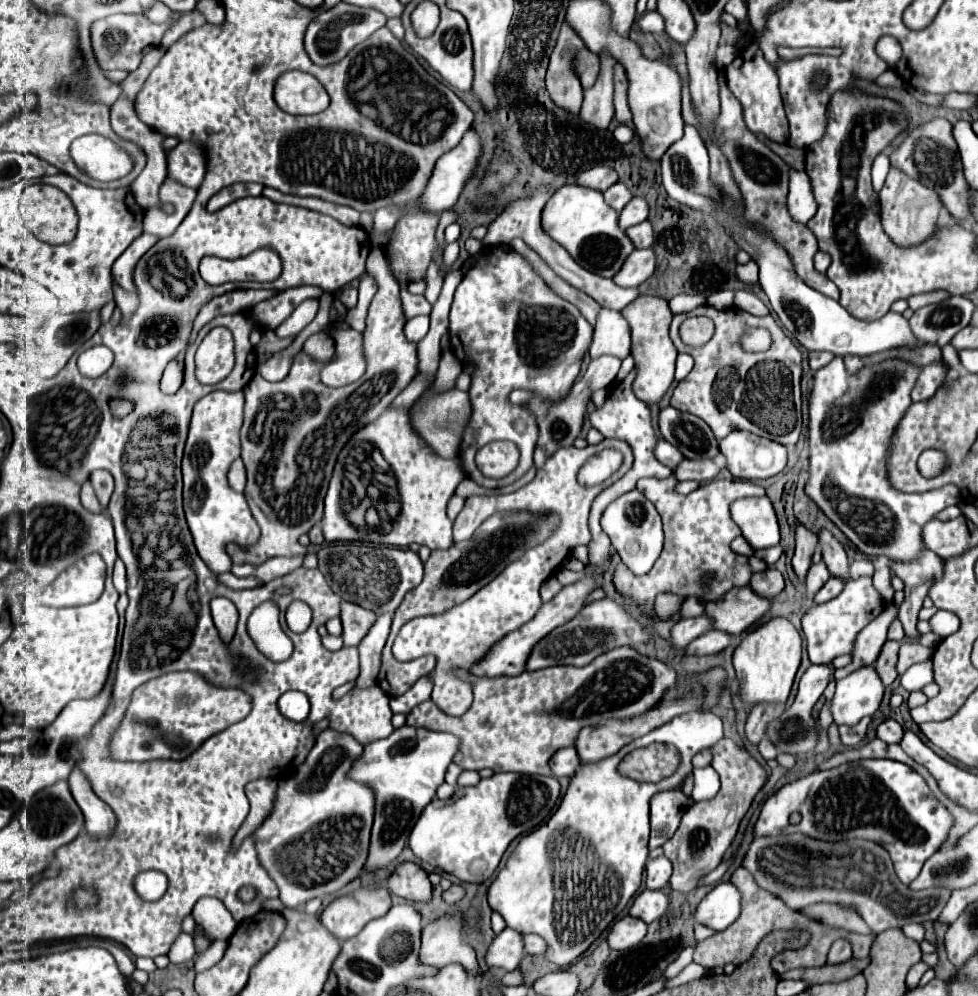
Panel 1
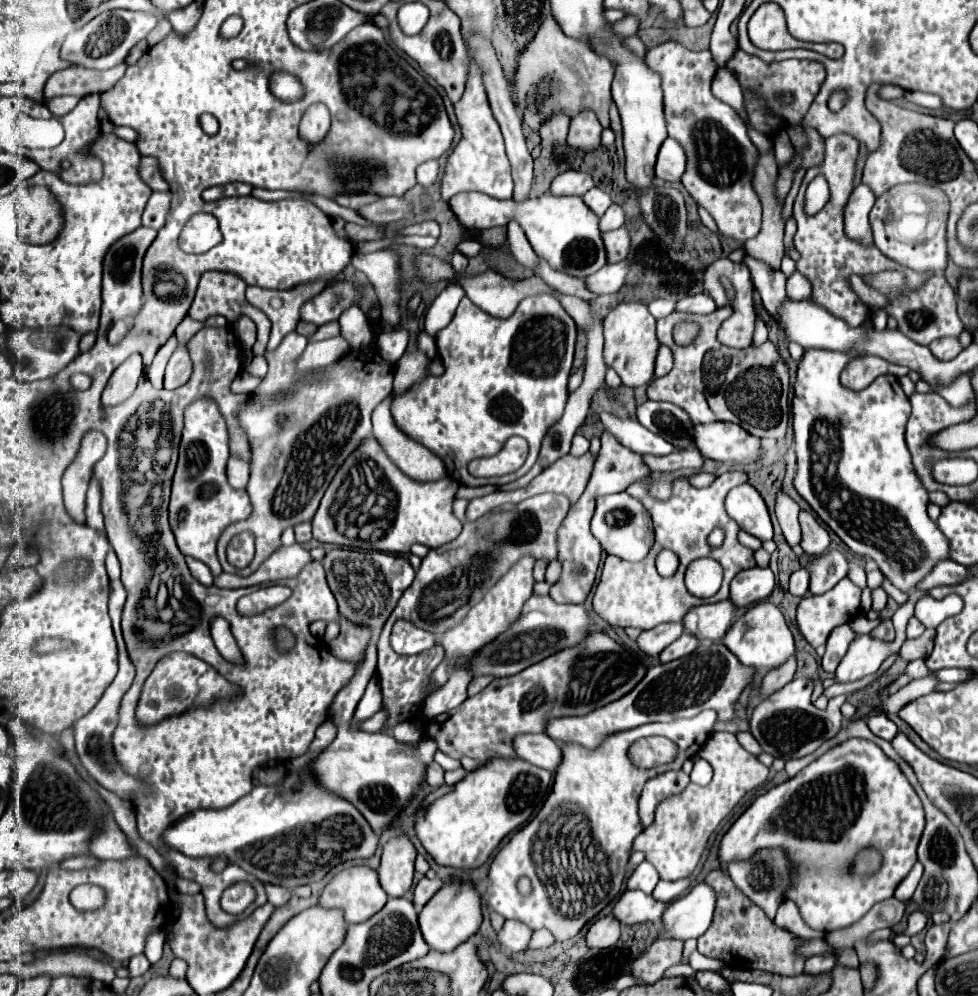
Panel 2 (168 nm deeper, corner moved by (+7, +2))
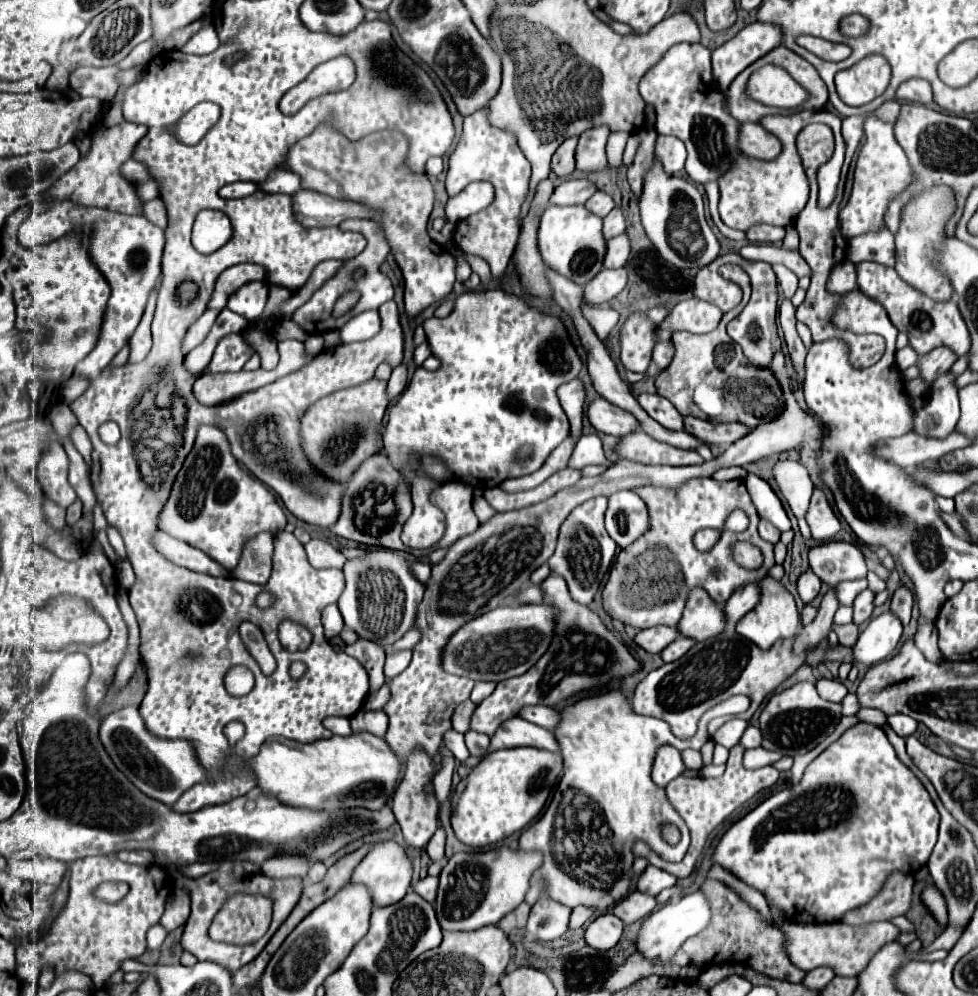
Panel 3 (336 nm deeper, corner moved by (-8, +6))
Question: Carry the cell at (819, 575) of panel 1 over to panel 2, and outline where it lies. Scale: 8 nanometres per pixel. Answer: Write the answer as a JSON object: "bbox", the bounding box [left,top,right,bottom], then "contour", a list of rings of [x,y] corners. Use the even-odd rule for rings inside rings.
{"bbox":[790,569,810,597],"contour":[[[798,569],[792,573],[792,577],[790,577],[790,593],[792,595],[804,597],[804,593],[808,591],[808,585],[810,585],[810,571],[808,569]]]}

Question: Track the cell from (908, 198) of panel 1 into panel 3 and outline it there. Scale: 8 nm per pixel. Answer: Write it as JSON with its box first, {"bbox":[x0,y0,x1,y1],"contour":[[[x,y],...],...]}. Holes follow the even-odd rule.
{"bbox":[895,187,955,303],"contour":[[[949,187],[925,189],[913,201],[909,201],[907,207],[903,209],[901,227],[899,227],[899,233],[895,235],[895,245],[897,245],[895,271],[897,271],[897,275],[907,285],[917,289],[919,293],[931,297],[933,301],[941,301],[941,303],[945,303],[947,299],[953,297],[953,289],[951,289],[951,283],[947,281],[947,277],[939,275],[931,267],[929,259],[935,253],[935,249],[939,247],[939,243],[945,239],[943,227],[945,227],[947,219],[953,215],[953,211],[955,211],[955,195]]]}

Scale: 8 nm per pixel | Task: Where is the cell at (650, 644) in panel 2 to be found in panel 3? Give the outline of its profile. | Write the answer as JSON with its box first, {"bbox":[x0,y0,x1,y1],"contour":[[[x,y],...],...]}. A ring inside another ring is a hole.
{"bbox":[633,625,679,653],"contour":[[[657,625],[657,627],[649,627],[649,629],[643,629],[639,631],[633,641],[643,647],[647,653],[661,653],[673,639],[677,639],[679,631],[675,627],[663,627],[663,625]]]}

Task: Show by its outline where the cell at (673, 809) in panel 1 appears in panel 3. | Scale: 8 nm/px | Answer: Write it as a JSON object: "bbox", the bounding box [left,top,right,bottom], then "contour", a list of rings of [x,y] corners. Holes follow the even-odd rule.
{"bbox":[653,745,685,787],"contour":[[[663,745],[655,753],[655,763],[653,763],[653,781],[661,787],[665,787],[671,779],[679,777],[685,771],[685,765],[681,761],[681,755],[675,747]]]}

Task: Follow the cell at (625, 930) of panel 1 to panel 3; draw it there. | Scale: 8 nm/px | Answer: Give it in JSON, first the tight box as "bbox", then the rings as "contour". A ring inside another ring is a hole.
{"bbox":[585,913,623,951],"contour":[[[605,913],[589,923],[589,927],[585,929],[585,941],[589,947],[603,951],[615,947],[621,939],[621,933],[623,923],[613,913]]]}

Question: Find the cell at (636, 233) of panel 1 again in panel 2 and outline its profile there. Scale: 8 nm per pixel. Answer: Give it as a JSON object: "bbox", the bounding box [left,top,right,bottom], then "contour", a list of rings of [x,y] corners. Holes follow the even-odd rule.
{"bbox":[602,227,630,263],"contour":[[[620,227],[620,229],[616,229],[616,231],[606,231],[606,233],[602,235],[602,239],[604,239],[606,251],[608,251],[608,263],[616,263],[616,261],[626,259],[626,255],[628,255],[628,245],[630,245],[628,229],[626,229],[626,227]]]}

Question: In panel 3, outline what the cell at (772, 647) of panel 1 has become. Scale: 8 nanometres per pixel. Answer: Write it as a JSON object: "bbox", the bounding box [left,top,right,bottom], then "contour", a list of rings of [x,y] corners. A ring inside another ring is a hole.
{"bbox":[737,577,799,649],"contour":[[[765,577],[759,581],[759,591],[761,599],[759,605],[753,607],[739,623],[737,623],[737,633],[759,645],[761,649],[769,649],[779,637],[791,637],[799,631],[799,611],[795,607],[793,595],[781,585],[781,581]]]}

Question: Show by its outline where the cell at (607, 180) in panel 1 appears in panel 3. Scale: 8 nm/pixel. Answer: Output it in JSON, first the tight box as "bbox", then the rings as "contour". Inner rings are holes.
{"bbox":[551,179,597,205],"contour":[[[585,179],[563,181],[561,185],[555,187],[555,193],[551,195],[551,205],[581,205],[595,191],[597,191],[597,187]]]}

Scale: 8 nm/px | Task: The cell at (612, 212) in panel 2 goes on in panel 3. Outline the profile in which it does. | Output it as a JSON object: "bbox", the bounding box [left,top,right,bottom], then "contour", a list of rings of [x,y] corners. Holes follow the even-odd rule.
{"bbox":[603,207,625,239],"contour":[[[615,207],[607,217],[603,217],[603,235],[605,239],[611,239],[615,235],[621,235],[625,231],[625,219],[619,207]]]}

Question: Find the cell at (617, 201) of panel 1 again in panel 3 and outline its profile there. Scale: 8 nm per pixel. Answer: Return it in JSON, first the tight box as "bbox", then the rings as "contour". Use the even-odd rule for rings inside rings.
{"bbox":[585,191,615,217],"contour":[[[597,191],[591,199],[587,199],[587,203],[585,203],[585,207],[593,213],[593,215],[599,215],[599,217],[605,217],[613,207],[615,207],[615,203],[613,203],[613,199],[609,197],[609,195],[605,195],[605,193],[601,193],[601,191]]]}

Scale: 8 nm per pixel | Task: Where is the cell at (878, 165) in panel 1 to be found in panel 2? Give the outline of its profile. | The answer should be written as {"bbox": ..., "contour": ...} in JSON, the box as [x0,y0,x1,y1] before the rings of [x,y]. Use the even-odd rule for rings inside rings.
{"bbox":[844,183,876,245],"contour":[[[860,183],[854,193],[850,195],[850,201],[846,205],[846,213],[844,213],[844,223],[846,223],[846,235],[850,239],[860,239],[864,245],[872,243],[872,229],[868,223],[868,213],[874,205],[876,195],[872,195],[872,189],[864,183]]]}

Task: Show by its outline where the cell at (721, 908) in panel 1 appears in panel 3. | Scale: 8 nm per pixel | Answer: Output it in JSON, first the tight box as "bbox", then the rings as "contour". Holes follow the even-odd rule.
{"bbox":[635,891,711,979],"contour":[[[701,891],[683,895],[683,897],[675,899],[675,901],[669,901],[661,909],[653,911],[647,919],[643,919],[641,929],[637,933],[637,941],[635,941],[637,953],[645,955],[647,961],[657,959],[663,967],[667,967],[665,977],[669,977],[669,979],[697,979],[699,971],[695,967],[675,967],[671,963],[671,959],[689,937],[697,935],[699,931],[703,931],[707,927],[709,919],[711,919],[711,909],[709,909],[709,903],[707,903],[707,899],[705,899],[705,895]]]}

